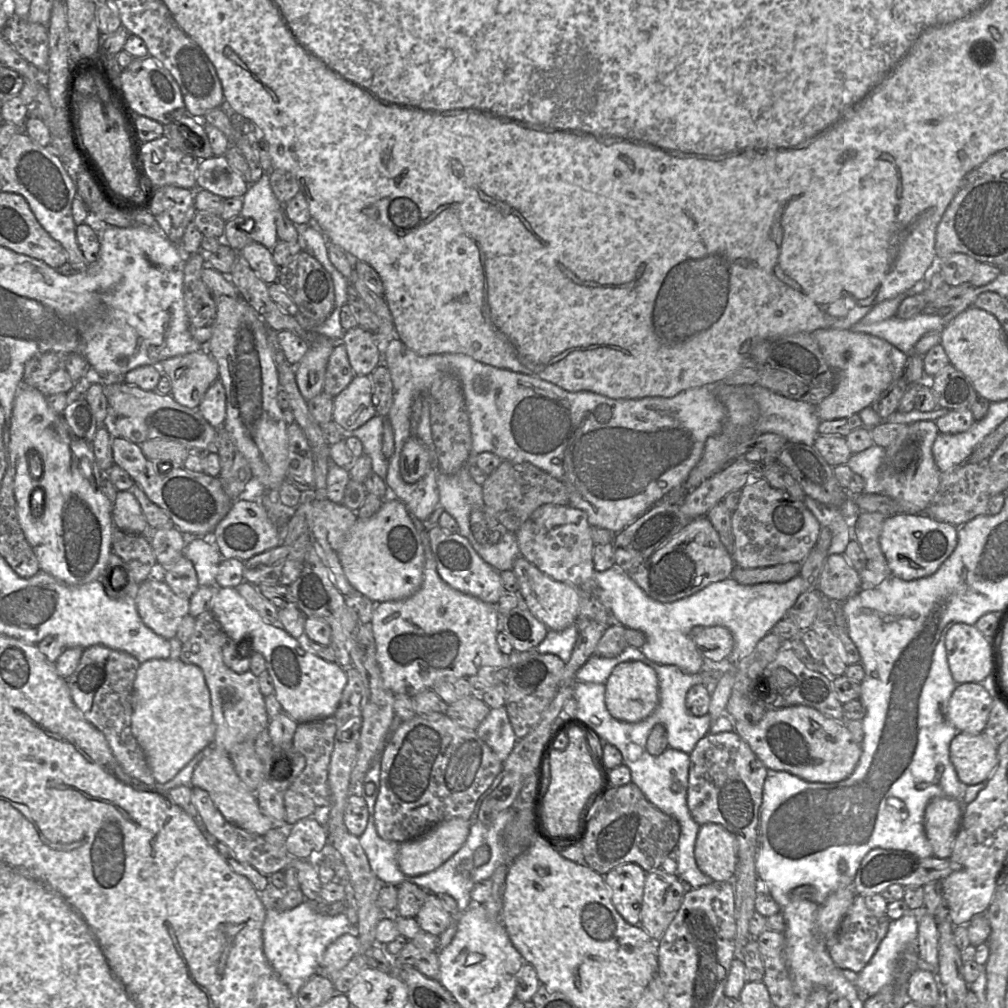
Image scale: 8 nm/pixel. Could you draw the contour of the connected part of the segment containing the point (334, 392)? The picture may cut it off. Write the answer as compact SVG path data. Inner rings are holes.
M341 342L335 343L327 362L322 392L334 398L348 386L354 377L345 345Z

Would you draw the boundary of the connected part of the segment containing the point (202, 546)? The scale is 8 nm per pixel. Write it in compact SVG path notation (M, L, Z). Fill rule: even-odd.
M210 536L188 538L183 555L192 562L200 586L215 584L218 567L223 558Z

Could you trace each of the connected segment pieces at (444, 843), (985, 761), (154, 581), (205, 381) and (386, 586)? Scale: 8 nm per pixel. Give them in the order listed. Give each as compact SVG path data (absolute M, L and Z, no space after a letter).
M450 818L418 838L399 844L397 863L407 876L419 876L439 868L464 845L471 820Z
M957 733L950 743L950 760L964 786L990 779L998 764L997 748L984 733Z
M156 574L141 583L135 590L135 603L143 623L157 635L170 640L176 636L183 618L189 614L190 599L176 595L162 578Z
M206 347L168 357L157 366L171 382L171 396L191 409L198 408L209 387L219 378L218 364Z
M395 497L385 498L371 517L355 521L340 543L338 558L350 585L375 604L408 598L423 580L420 534L405 504Z

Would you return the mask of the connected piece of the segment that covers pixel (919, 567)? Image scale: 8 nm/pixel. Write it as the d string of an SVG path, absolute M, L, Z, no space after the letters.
M898 514L885 519L879 542L891 576L911 581L934 574L951 556L958 543L958 528L927 514Z

